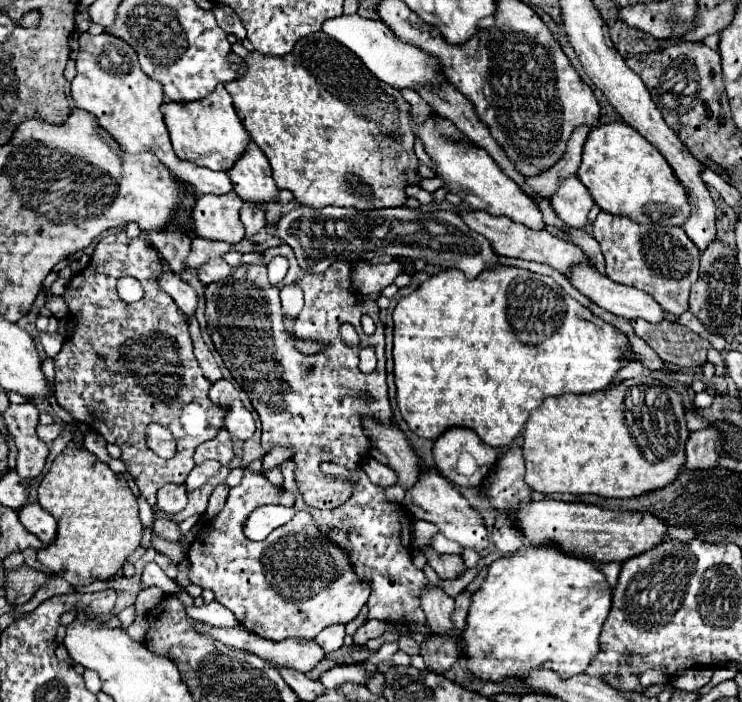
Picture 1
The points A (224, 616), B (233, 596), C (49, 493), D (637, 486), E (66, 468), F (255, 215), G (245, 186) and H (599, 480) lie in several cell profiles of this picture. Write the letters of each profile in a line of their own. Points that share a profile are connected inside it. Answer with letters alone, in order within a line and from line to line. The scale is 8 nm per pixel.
A
B
C E
D H
F
G

